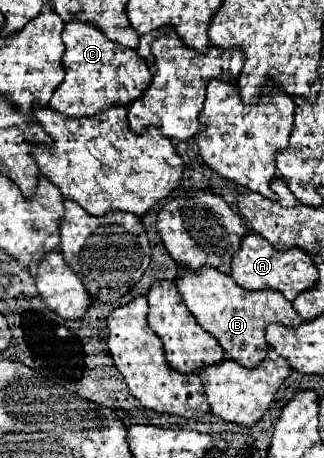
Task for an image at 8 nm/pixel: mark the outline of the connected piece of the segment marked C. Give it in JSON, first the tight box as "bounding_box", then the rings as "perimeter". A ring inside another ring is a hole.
{"bounding_box":[49,21,151,117],"perimeter":[[[69,21],[63,29],[63,43],[65,79],[53,91],[53,97],[49,101],[49,107],[59,111],[61,115],[89,117],[99,113],[101,109],[107,109],[109,105],[127,105],[141,97],[143,89],[151,83],[149,65],[137,55],[137,49],[129,49],[117,45],[115,41],[109,41],[105,33],[101,33],[101,29],[95,29],[95,25],[87,21]]]}

